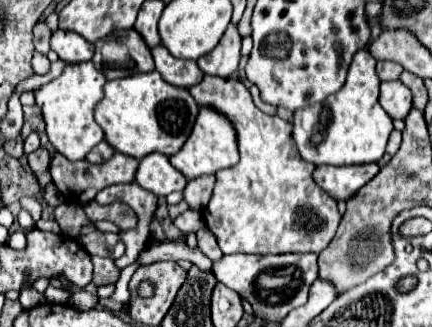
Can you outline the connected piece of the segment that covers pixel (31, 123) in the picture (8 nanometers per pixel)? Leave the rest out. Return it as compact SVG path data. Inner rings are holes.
M31 106L29 110L25 110L25 124L21 130L21 140L25 140L31 132L43 132L43 118L39 116L39 108Z

